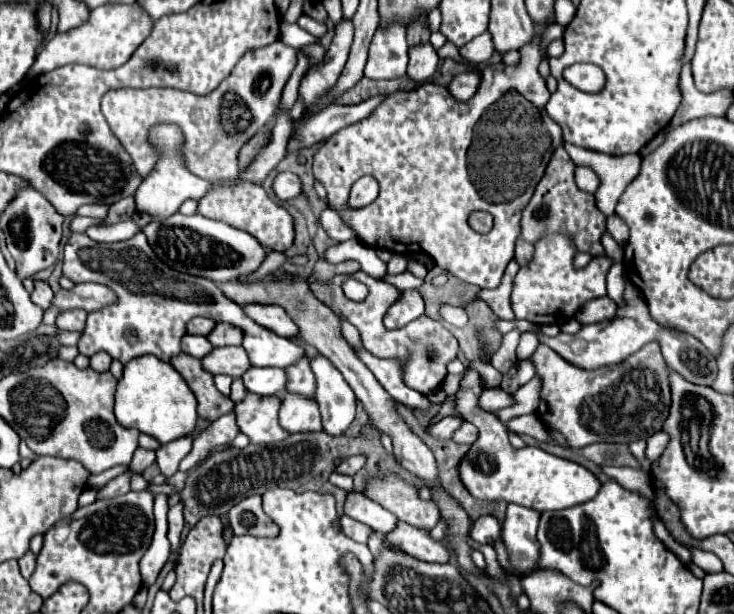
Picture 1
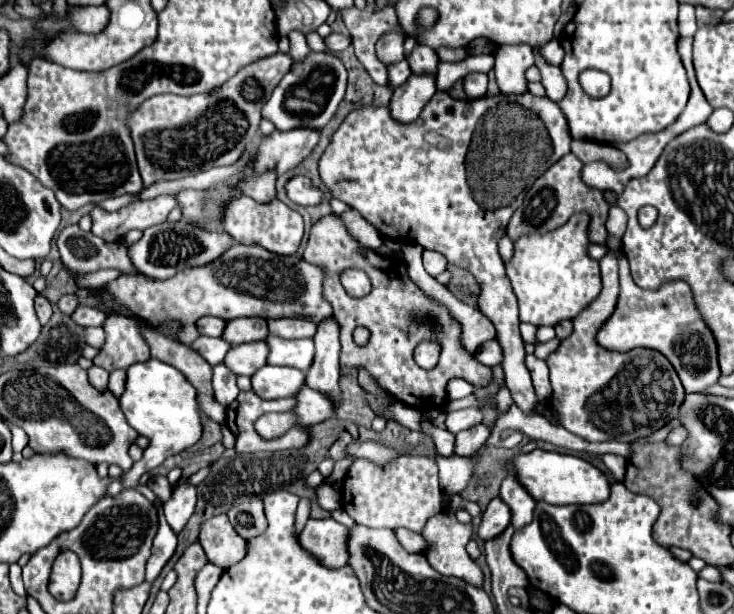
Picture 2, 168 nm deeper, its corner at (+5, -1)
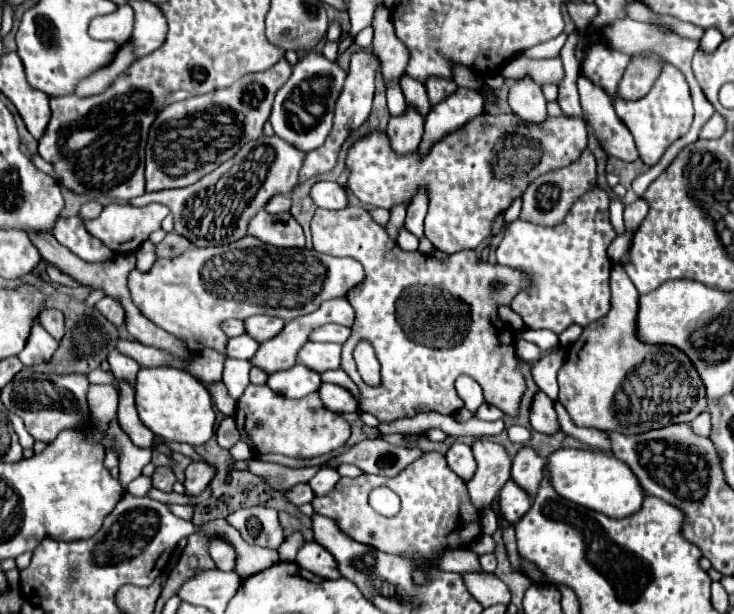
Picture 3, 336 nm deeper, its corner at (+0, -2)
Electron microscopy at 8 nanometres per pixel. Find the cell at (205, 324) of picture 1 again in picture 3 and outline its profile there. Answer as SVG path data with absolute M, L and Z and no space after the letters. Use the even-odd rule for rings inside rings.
M238 319L226 321L226 323L222 325L222 329L224 329L224 333L226 333L228 337L238 337L238 335L244 335L244 333L246 333L244 321L238 321Z

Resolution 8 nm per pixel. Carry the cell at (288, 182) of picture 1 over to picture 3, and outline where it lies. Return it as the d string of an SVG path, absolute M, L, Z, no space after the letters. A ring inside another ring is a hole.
M318 181L312 187L312 199L322 209L344 209L348 205L346 187L332 181Z

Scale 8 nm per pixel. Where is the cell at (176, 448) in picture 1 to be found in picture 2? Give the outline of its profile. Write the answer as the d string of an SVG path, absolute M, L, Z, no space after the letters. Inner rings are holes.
M161 502L155 504L157 508L157 514L161 516L161 524L159 524L159 530L157 530L157 536L153 538L153 548L151 548L151 556L149 556L149 564L145 566L145 580L153 582L159 572L163 570L165 562L173 556L175 548L177 548L177 536L175 532L169 528L165 516L163 516L163 508L161 508Z

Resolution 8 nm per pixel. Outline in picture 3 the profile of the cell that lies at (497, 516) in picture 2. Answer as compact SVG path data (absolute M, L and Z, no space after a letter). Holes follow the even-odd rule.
M508 481L500 491L500 511L508 523L516 523L532 505L530 493L520 489L514 481Z

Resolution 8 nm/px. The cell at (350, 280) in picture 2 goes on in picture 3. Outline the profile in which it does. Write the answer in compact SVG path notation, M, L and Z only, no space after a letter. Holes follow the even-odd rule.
M246 235L240 241L222 247L208 249L190 249L190 253L182 253L182 257L174 257L170 261L156 259L150 271L142 273L134 269L129 273L127 285L134 305L142 311L146 319L150 319L160 329L168 331L176 339L184 341L190 355L200 355L206 347L226 355L226 333L222 331L222 323L226 319L246 319L252 315L272 315L284 321L292 321L298 315L308 315L322 301L332 297L344 297L352 287L356 287L364 279L364 269L352 257L330 257L318 253L314 249L280 249L268 243L258 241L252 235ZM212 259L212 285L206 281L206 269Z

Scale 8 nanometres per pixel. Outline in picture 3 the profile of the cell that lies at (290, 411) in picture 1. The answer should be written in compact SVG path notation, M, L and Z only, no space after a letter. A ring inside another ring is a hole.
M322 383L320 387L320 399L326 405L326 409L334 413L354 413L358 411L358 401L350 395L348 389L342 389L334 383Z

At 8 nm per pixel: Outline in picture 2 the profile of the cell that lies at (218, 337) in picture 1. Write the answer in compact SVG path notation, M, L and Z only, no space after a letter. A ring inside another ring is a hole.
M237 318L229 320L225 324L225 332L221 338L229 340L229 344L245 344L245 342L257 342L267 336L267 322L263 318Z

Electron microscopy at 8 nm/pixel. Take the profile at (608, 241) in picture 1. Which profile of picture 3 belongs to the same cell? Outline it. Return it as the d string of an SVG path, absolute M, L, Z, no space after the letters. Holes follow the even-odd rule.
M614 265L610 273L610 290L611 308L608 311L606 317L602 317L600 321L594 321L590 323L582 337L572 343L568 347L568 353L566 353L566 361L558 373L558 383L560 383L560 393L558 393L558 401L564 405L564 409L568 411L570 419L578 425L578 427L596 427L600 431L618 431L618 433L624 433L624 435L634 435L634 433L646 433L650 429L662 429L666 425L674 425L674 423L690 423L694 417L698 417L706 407L708 407L708 397L706 397L706 387L702 385L702 379L698 377L698 371L694 369L692 361L686 359L686 353L682 353L680 349L672 347L672 345L648 345L648 343L642 343L638 337L636 337L636 315L638 315L638 289L634 287L634 283L630 281L630 277L626 275L624 267L622 265Z

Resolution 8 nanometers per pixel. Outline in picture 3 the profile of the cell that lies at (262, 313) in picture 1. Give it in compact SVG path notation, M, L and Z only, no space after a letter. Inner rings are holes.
M324 325L316 331L312 331L310 339L312 341L330 341L330 343L346 343L346 339L350 337L350 327L344 327L344 325Z

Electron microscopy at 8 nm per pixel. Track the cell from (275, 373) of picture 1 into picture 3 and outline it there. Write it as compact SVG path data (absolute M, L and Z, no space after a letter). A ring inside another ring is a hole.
M296 363L286 371L276 371L268 379L268 387L274 389L274 393L290 399L302 399L318 391L320 385L322 385L320 375L314 373L312 369L306 369L302 363Z

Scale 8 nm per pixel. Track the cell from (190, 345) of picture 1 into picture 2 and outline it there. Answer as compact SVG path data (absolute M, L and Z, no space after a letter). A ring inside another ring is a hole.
M199 336L193 344L189 344L189 348L197 350L211 366L215 364L221 364L225 354L229 352L231 344L227 344L225 340L221 338L209 338L209 336Z

